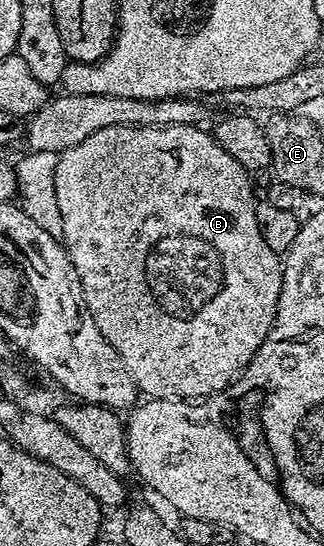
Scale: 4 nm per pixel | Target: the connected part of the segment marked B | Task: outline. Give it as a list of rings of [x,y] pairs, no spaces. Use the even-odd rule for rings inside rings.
[[[112,127],[111,129],[99,129],[99,133],[91,133],[91,137],[86,137],[84,141],[79,141],[79,145],[71,145],[71,149],[60,152],[55,165],[55,197],[59,197],[59,213],[63,217],[63,246],[69,253],[69,259],[75,265],[75,273],[79,273],[79,281],[83,289],[83,297],[95,325],[99,325],[99,333],[103,333],[105,340],[119,353],[127,373],[131,373],[133,384],[137,386],[138,392],[142,396],[151,399],[187,399],[190,401],[200,401],[208,396],[216,395],[217,392],[225,390],[230,383],[236,380],[237,376],[245,370],[245,367],[255,357],[259,345],[267,337],[271,325],[277,316],[277,306],[279,305],[279,293],[281,292],[281,269],[282,260],[268,247],[267,241],[263,241],[263,233],[259,233],[259,221],[257,220],[258,200],[253,199],[253,187],[249,184],[250,172],[245,170],[227,149],[223,149],[217,144],[216,139],[208,130],[199,127]]]

